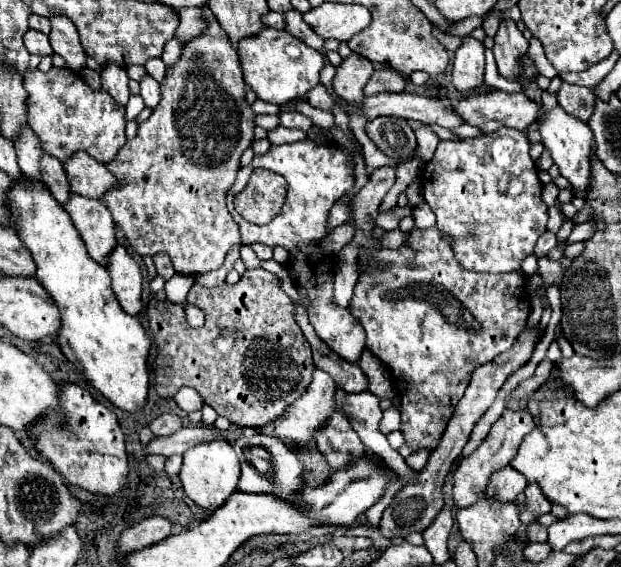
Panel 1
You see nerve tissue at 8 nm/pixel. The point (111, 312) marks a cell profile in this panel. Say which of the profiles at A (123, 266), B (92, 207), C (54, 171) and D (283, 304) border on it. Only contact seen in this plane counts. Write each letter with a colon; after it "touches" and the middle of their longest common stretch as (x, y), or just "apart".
A: touches (116, 296)
B: touches (82, 239)
C: touches (54, 198)
D: touches (150, 334)

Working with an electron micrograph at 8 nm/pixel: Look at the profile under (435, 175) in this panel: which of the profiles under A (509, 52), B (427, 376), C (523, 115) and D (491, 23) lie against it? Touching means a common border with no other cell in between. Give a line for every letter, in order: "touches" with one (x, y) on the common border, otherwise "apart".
A: apart
B: touches (463, 265)
C: touches (506, 127)
D: apart

